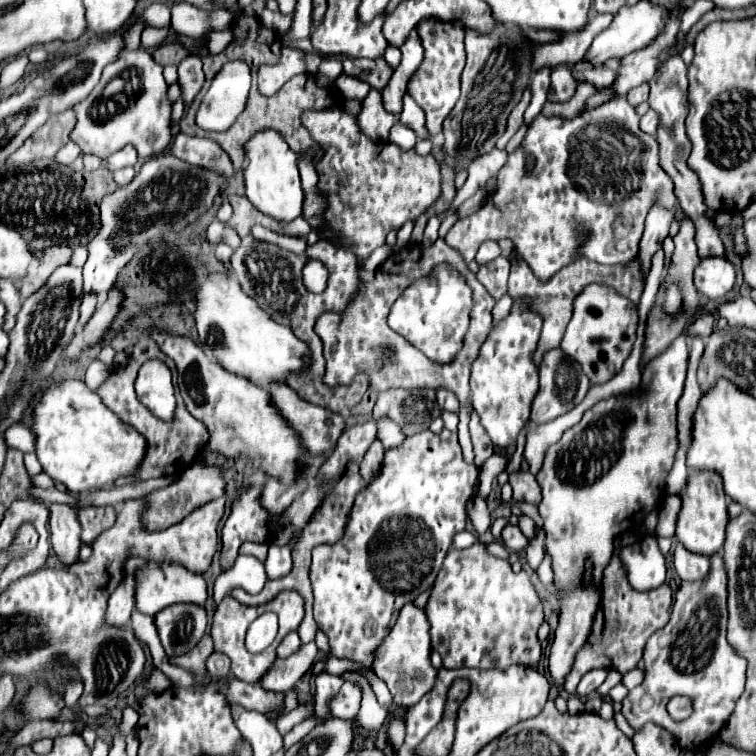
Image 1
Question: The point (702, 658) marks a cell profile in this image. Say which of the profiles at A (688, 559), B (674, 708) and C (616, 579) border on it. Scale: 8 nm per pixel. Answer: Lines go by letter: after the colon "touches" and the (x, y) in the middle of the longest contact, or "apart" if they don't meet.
A: touches (700, 579)
B: touches (682, 716)
C: touches (660, 628)

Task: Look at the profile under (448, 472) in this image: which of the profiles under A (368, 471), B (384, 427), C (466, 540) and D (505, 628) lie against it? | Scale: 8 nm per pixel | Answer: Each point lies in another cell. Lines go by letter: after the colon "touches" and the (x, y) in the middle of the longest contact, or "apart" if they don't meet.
A: touches (380, 467)
B: touches (397, 445)
C: touches (454, 536)
D: touches (440, 568)

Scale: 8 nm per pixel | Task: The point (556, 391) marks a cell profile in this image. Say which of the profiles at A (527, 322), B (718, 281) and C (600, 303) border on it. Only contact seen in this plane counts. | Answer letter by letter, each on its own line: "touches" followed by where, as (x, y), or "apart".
A: touches (537, 392)
B: apart
C: touches (578, 361)

